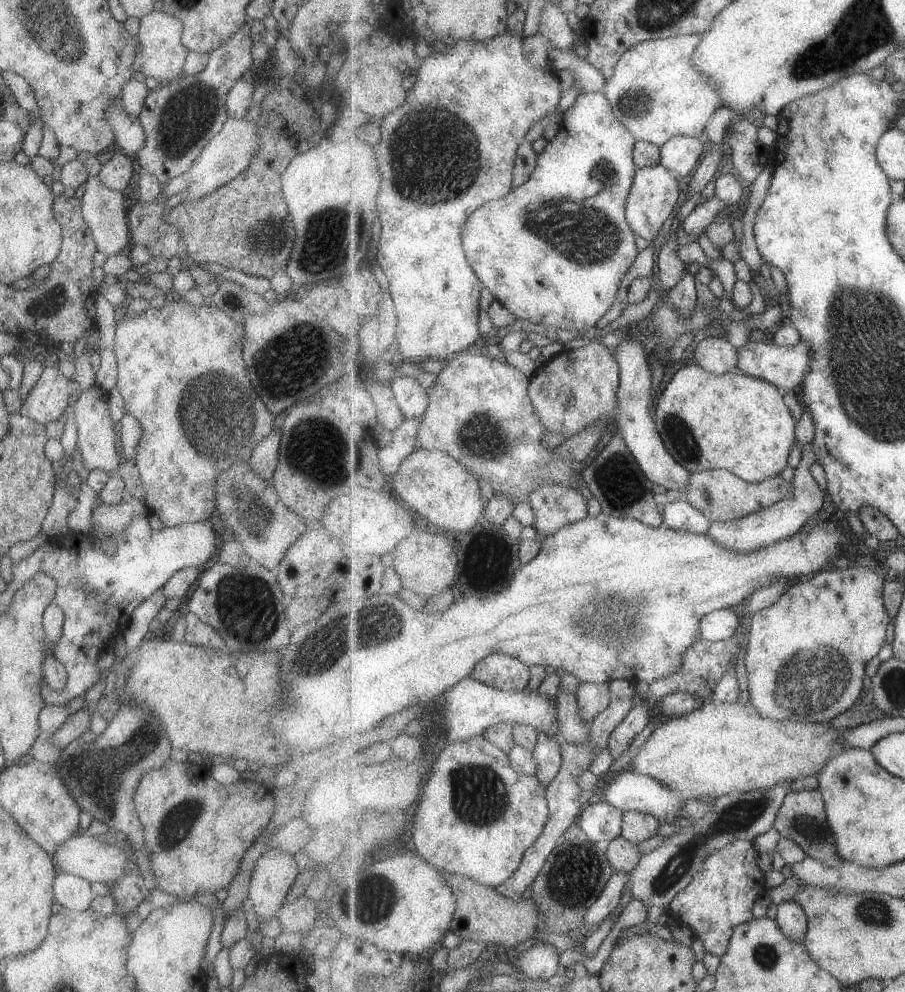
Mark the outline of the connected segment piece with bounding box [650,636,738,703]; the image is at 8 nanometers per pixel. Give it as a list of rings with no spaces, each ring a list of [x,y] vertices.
[[[736,636],[711,642],[711,640],[697,641],[685,654],[683,654],[683,666],[677,674],[669,678],[661,678],[650,685],[650,697],[659,700],[671,693],[690,692],[695,698],[701,699],[704,703],[711,700],[713,689],[717,686],[721,676],[727,672],[733,654],[737,652],[738,645]]]

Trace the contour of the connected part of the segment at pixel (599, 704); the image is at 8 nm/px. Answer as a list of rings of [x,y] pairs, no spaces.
[[[582,683],[575,694],[581,721],[592,723],[612,701],[609,683]]]

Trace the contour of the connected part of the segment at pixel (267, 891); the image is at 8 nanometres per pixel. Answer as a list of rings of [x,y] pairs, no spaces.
[[[277,848],[266,850],[259,856],[251,873],[247,896],[258,921],[276,917],[285,894],[300,871],[293,854]]]

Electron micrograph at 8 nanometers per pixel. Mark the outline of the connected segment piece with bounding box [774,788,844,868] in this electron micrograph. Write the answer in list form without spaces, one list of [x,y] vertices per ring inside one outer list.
[[[792,790],[785,797],[774,826],[783,837],[794,840],[807,852],[807,856],[821,860],[827,868],[835,868],[844,859],[835,844],[835,832],[827,818],[826,802],[820,790]]]

